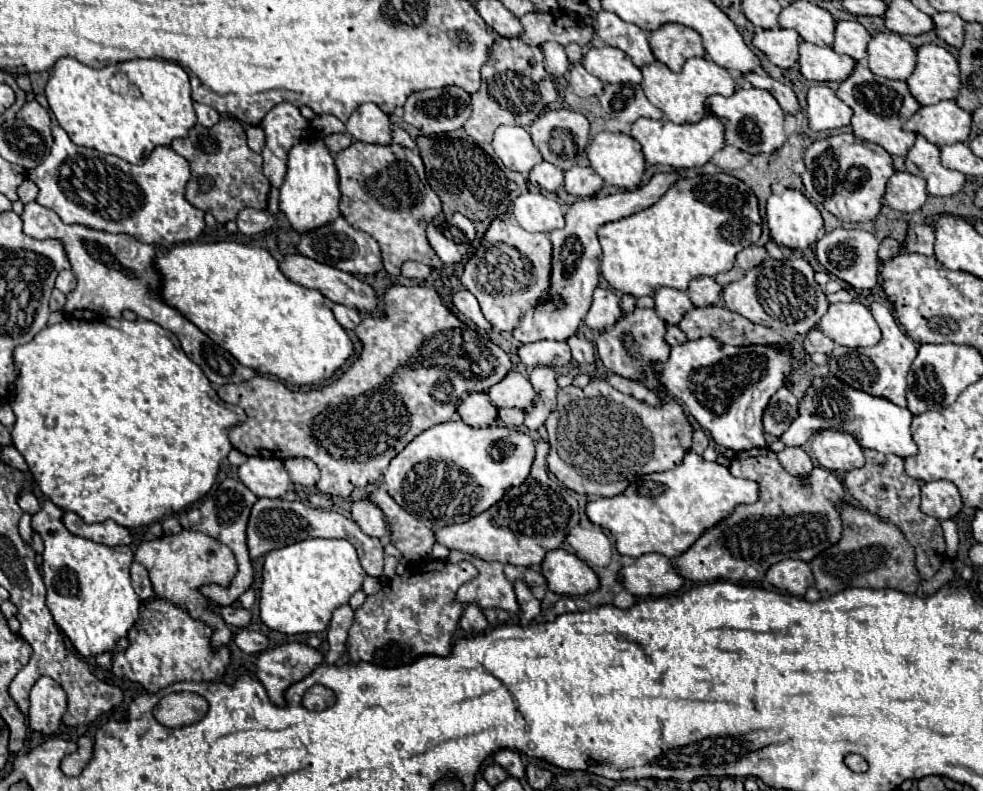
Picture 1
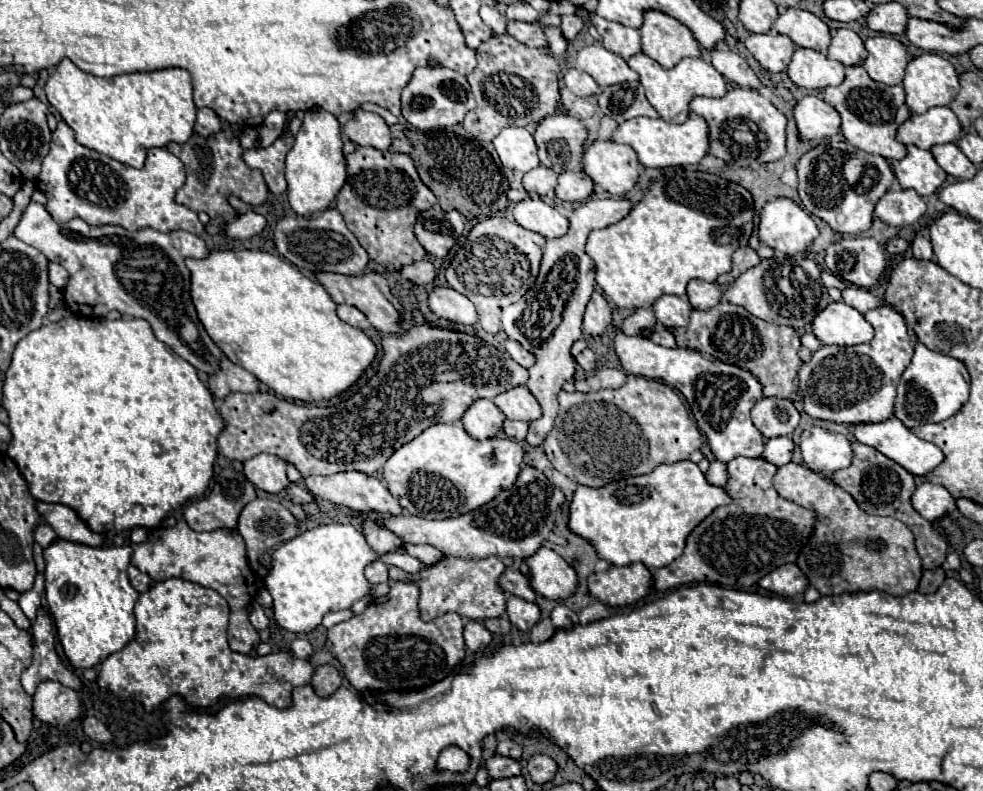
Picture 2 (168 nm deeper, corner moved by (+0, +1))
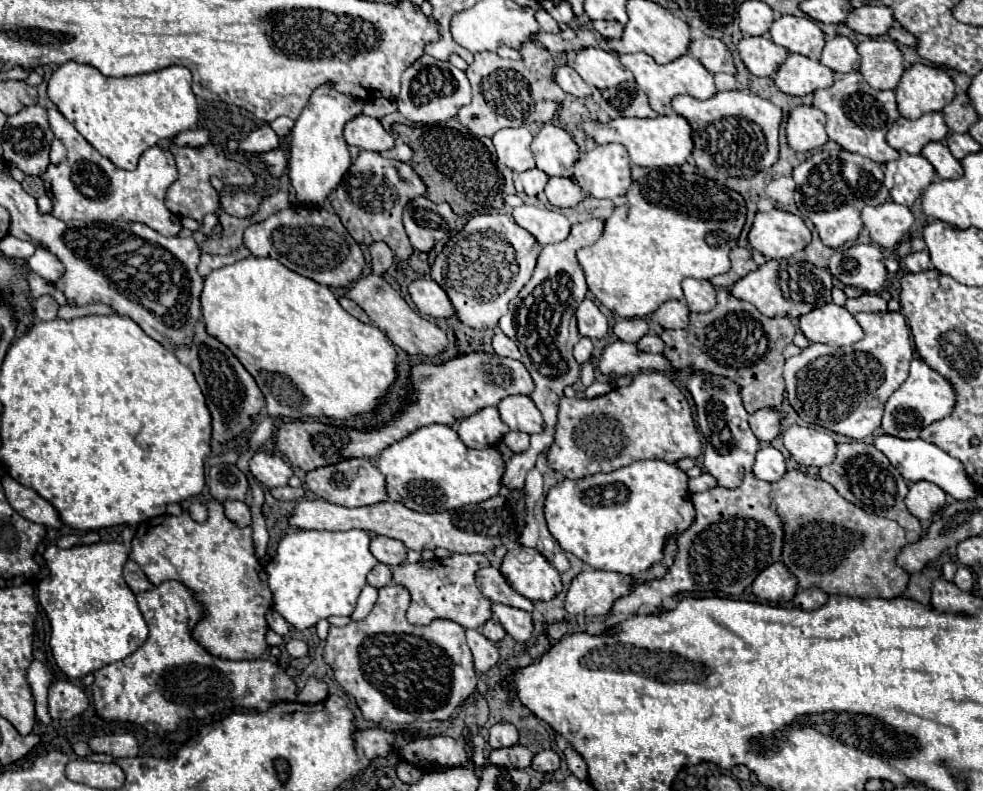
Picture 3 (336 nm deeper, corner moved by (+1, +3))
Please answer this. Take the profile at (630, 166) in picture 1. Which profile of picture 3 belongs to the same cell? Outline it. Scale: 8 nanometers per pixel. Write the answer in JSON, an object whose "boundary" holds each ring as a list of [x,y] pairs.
{"boundary":[[[603,144],[581,154],[573,168],[583,192],[595,198],[617,198],[631,186],[629,154],[619,144]]]}

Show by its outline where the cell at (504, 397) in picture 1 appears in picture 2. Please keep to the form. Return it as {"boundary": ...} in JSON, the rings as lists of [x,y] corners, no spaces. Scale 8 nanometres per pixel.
{"boundary":[[[526,386],[512,388],[508,392],[502,392],[492,400],[508,420],[522,420],[522,422],[534,422],[542,416],[540,404],[536,398],[528,392]]]}

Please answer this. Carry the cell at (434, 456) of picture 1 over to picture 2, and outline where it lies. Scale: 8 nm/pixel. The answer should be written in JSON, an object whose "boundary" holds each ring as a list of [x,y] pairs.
{"boundary":[[[460,422],[456,424],[434,424],[426,428],[420,436],[416,436],[412,442],[400,446],[384,464],[382,478],[388,484],[390,494],[400,502],[400,506],[414,514],[424,516],[432,520],[440,518],[452,518],[460,516],[464,512],[476,510],[482,504],[490,502],[500,494],[504,488],[512,488],[520,466],[524,462],[524,450],[522,446],[512,438],[488,438],[488,440],[474,440],[464,432],[464,426]]]}

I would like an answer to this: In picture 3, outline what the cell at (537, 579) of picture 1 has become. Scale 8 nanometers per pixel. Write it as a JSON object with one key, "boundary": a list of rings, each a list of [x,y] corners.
{"boundary":[[[493,566],[477,572],[477,586],[491,602],[501,602],[501,604],[515,606],[515,608],[521,608],[527,612],[533,610],[533,602],[523,598],[519,592],[511,590],[511,586],[507,586],[507,580],[503,578],[503,574]]]}

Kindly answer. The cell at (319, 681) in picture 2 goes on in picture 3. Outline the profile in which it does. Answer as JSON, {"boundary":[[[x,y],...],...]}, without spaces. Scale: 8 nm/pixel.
{"boundary":[[[311,676],[305,684],[305,688],[299,692],[297,700],[305,702],[305,704],[315,704],[315,702],[323,702],[327,696],[329,696],[329,686],[323,680]]]}

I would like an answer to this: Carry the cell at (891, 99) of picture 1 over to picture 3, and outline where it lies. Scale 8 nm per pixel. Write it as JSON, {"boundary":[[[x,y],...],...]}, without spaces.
{"boundary":[[[835,72],[835,84],[825,90],[813,92],[813,106],[823,110],[827,114],[827,134],[831,140],[835,140],[841,148],[867,156],[879,164],[887,164],[895,158],[899,158],[899,152],[891,148],[885,140],[887,130],[901,118],[895,102],[893,90],[875,90],[867,86],[861,72]]]}

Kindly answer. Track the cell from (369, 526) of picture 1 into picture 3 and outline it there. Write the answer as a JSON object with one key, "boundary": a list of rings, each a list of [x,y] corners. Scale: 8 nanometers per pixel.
{"boundary":[[[375,536],[371,540],[371,554],[387,566],[397,566],[407,560],[405,544],[387,536]]]}

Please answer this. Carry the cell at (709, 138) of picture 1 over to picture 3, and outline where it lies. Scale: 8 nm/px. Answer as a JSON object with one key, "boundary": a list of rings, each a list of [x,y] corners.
{"boundary":[[[679,114],[657,116],[653,120],[651,118],[615,118],[609,124],[585,122],[585,124],[581,124],[581,128],[589,136],[593,136],[597,140],[597,144],[611,144],[611,142],[623,144],[629,152],[631,162],[637,166],[653,166],[653,168],[681,166],[689,160],[691,150],[693,150],[691,126]]]}

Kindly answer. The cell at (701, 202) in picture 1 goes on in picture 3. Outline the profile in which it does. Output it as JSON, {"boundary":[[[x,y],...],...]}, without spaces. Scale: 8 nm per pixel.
{"boundary":[[[677,166],[653,168],[631,184],[627,202],[617,206],[611,218],[607,218],[601,238],[593,246],[577,252],[577,260],[587,276],[589,290],[601,304],[621,318],[645,318],[665,300],[683,300],[683,278],[711,280],[729,270],[729,252],[737,246],[737,238],[745,224],[745,212],[743,196],[715,180],[681,172]]]}

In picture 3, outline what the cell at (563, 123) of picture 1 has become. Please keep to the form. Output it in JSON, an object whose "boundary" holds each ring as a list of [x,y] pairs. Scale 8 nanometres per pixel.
{"boundary":[[[547,122],[531,144],[537,168],[547,176],[571,176],[573,164],[579,158],[579,146],[575,138],[561,126]]]}

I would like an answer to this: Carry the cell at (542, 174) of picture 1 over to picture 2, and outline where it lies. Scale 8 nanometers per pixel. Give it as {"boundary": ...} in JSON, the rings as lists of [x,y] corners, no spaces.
{"boundary":[[[538,166],[530,172],[524,174],[522,178],[522,186],[528,190],[528,192],[536,192],[538,196],[548,196],[554,192],[556,188],[556,174],[550,170],[550,168],[544,168],[544,166]]]}

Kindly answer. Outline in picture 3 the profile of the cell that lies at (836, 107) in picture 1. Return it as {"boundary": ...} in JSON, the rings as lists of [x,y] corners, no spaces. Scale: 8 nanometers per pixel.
{"boundary":[[[795,106],[787,120],[787,142],[795,152],[821,148],[827,142],[825,114],[815,106]]]}

